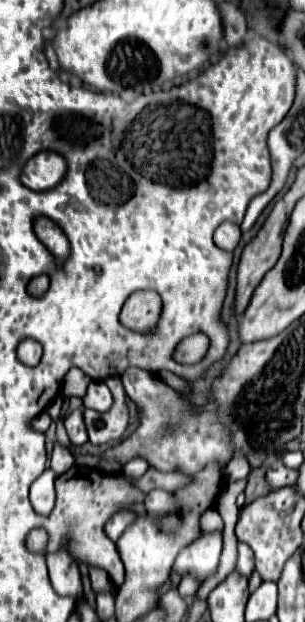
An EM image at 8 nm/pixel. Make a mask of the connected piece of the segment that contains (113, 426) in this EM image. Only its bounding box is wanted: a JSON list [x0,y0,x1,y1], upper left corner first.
[84,378,128,444]

